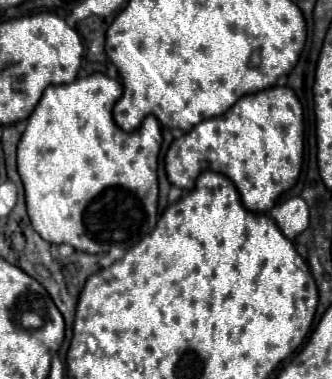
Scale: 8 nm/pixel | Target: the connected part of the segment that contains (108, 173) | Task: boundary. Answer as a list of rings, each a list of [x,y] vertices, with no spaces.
[[[97,72],[87,78],[77,78],[71,84],[49,86],[31,112],[17,146],[17,172],[25,188],[27,214],[43,240],[51,244],[71,244],[75,250],[99,254],[109,252],[113,246],[127,250],[155,228],[161,128],[155,116],[147,116],[137,132],[119,130],[117,134],[111,110],[121,94],[123,86],[117,80]]]

